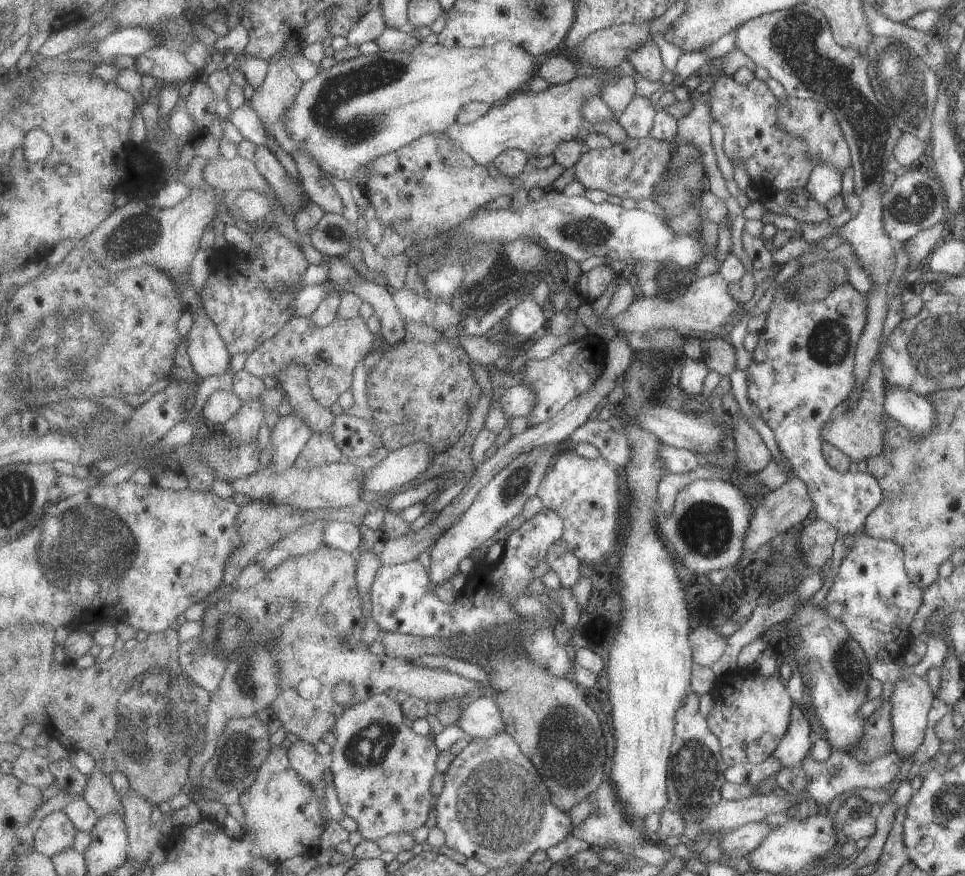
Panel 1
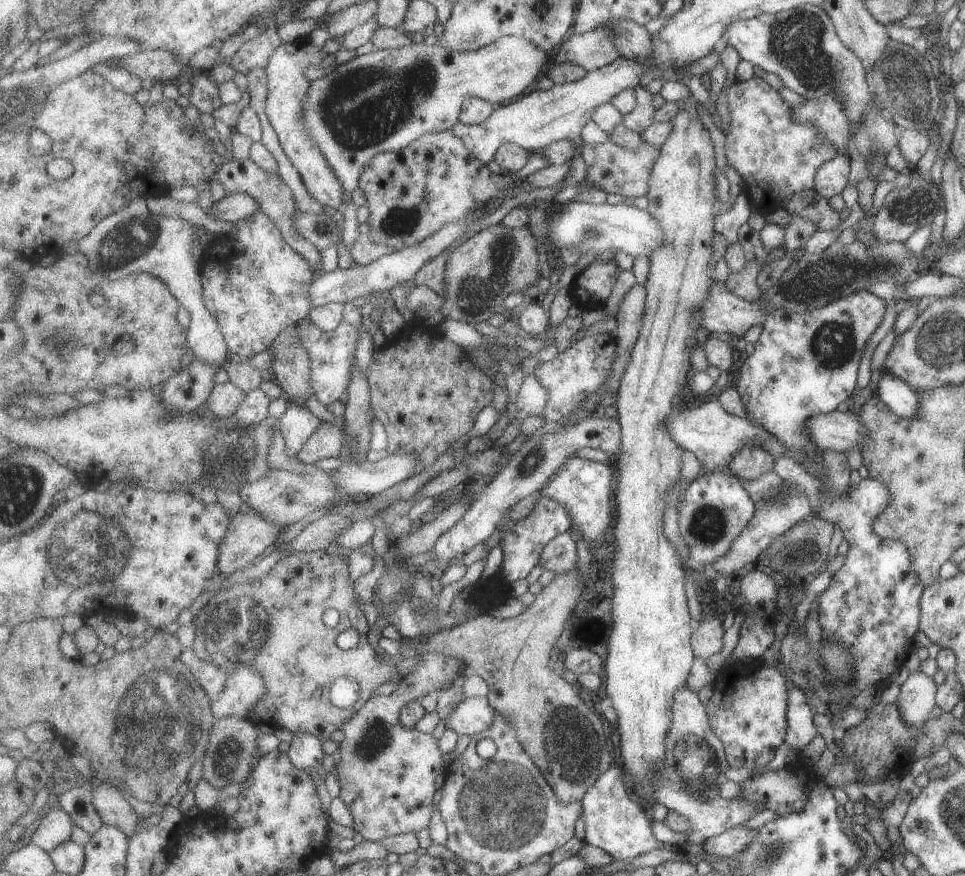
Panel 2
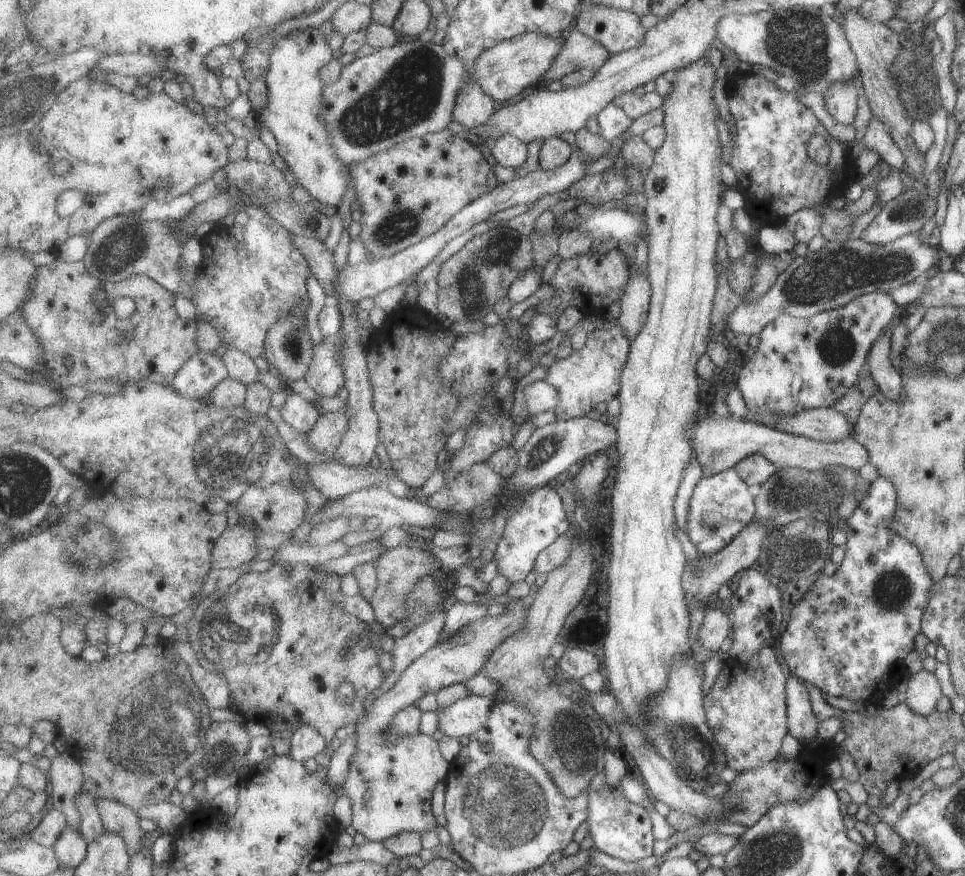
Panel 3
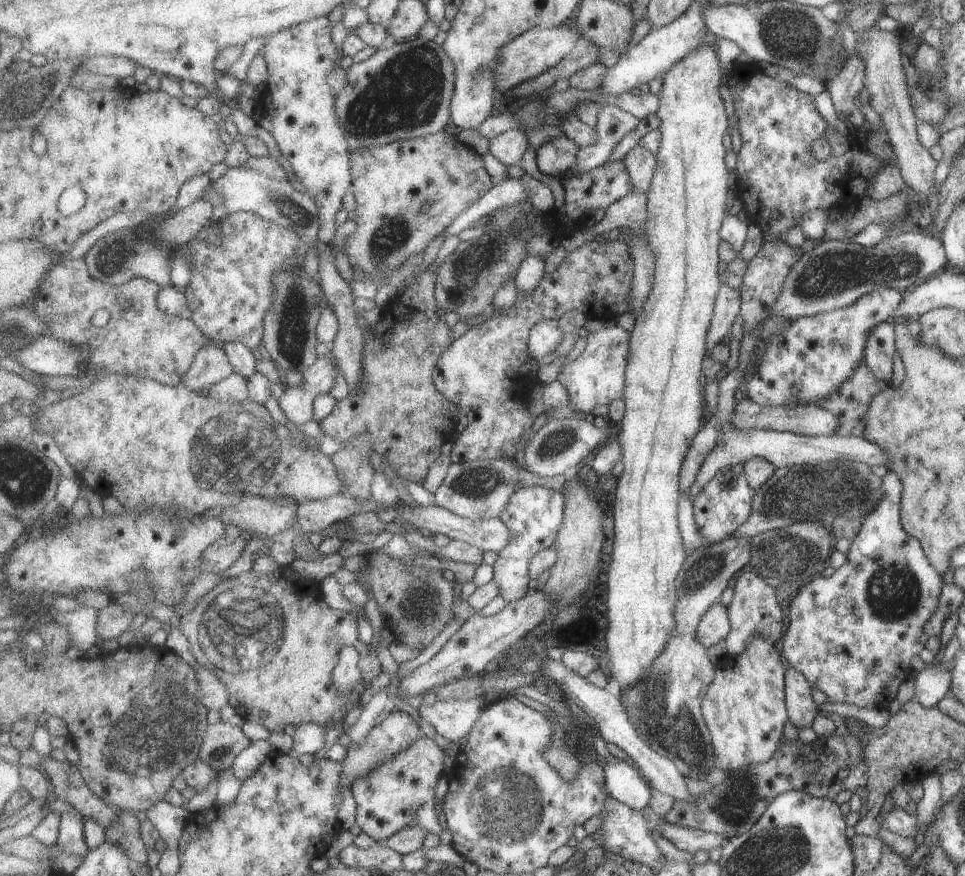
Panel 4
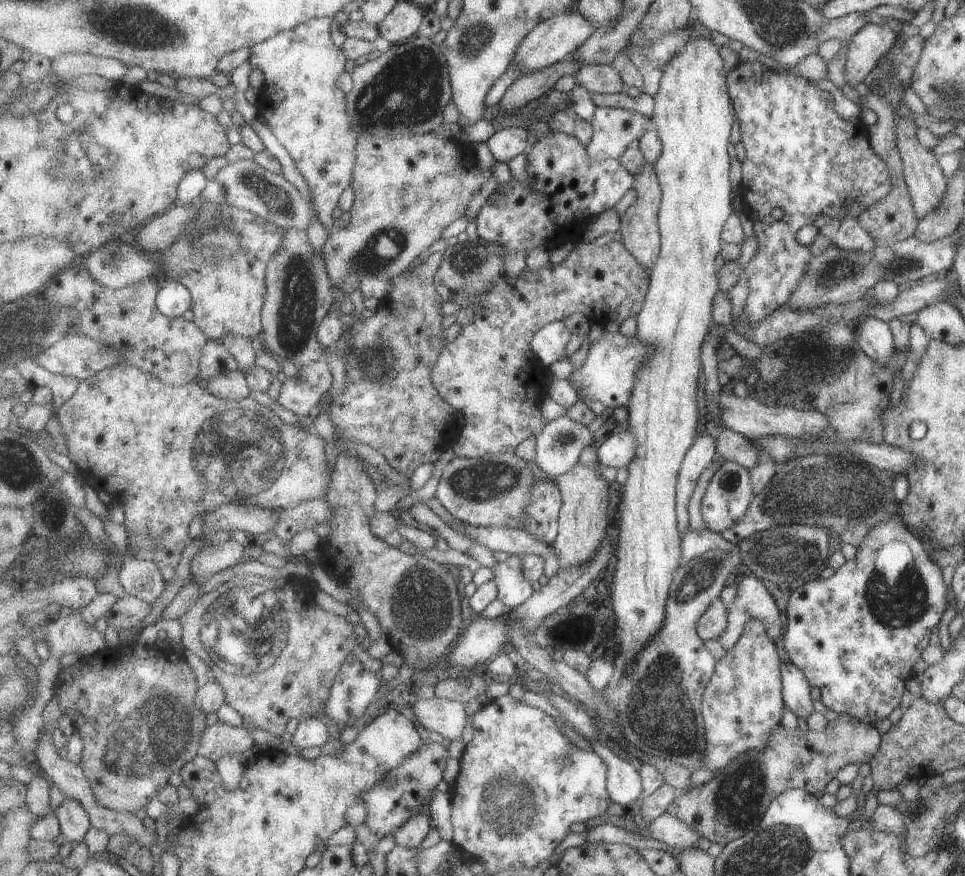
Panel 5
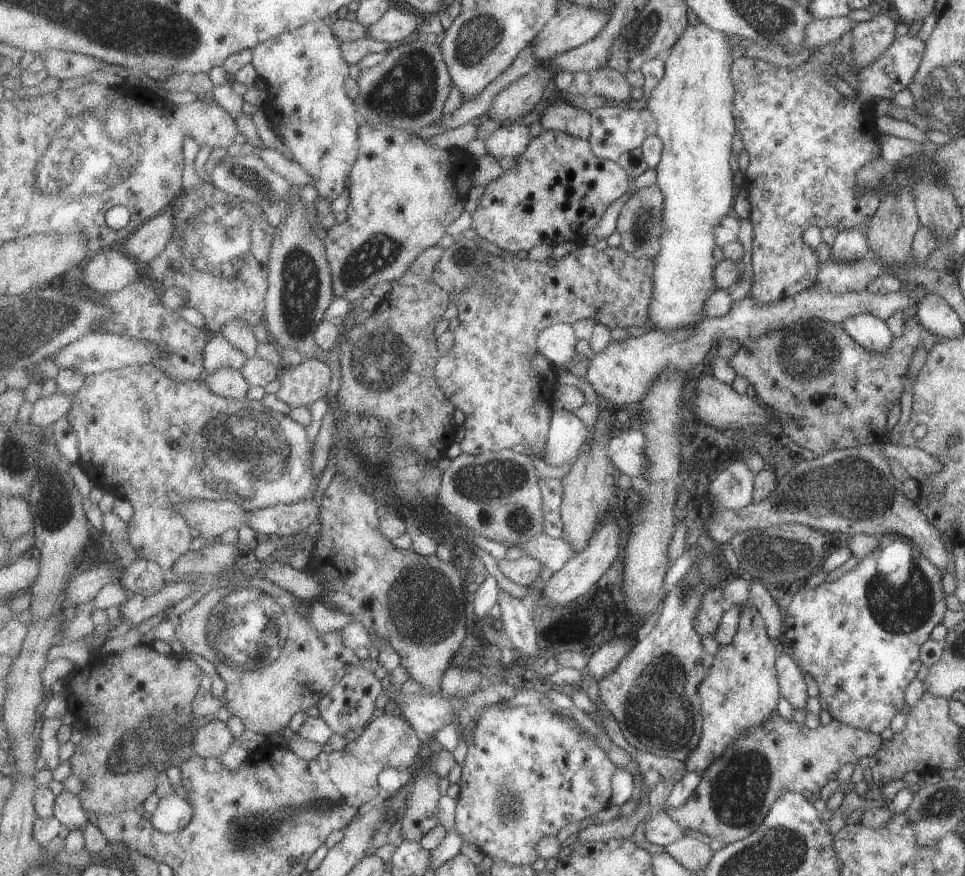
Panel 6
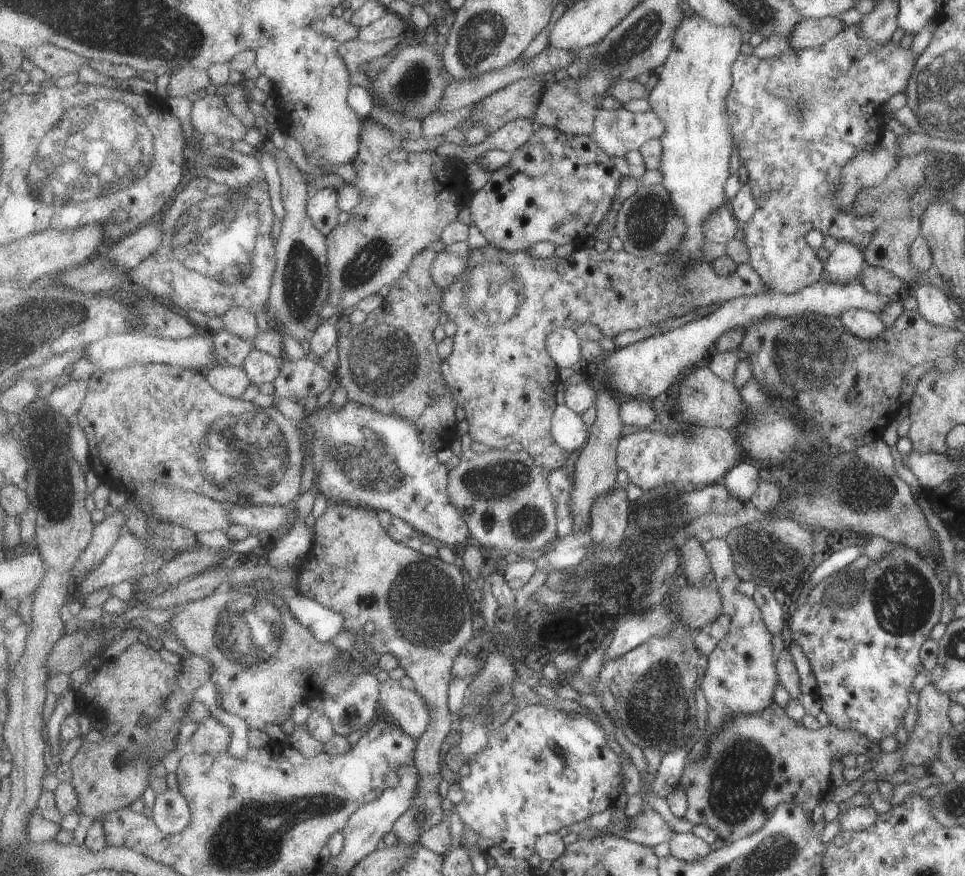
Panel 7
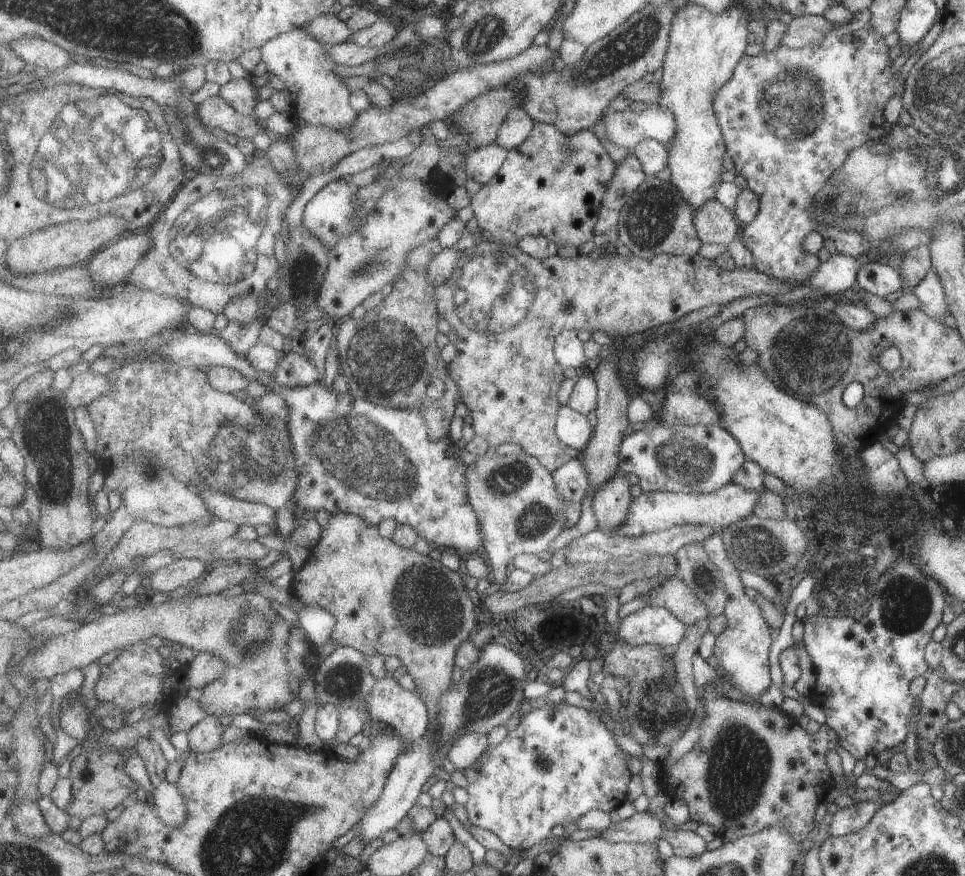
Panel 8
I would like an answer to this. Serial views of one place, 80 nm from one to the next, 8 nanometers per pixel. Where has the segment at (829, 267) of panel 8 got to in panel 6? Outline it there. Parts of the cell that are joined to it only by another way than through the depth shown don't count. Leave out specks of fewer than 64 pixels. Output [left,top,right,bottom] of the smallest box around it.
[829,229,870,265]

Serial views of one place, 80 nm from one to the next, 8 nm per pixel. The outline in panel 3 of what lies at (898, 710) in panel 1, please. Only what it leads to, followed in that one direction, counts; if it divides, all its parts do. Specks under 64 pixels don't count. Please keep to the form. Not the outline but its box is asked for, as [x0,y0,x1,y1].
[902,669,943,716]

